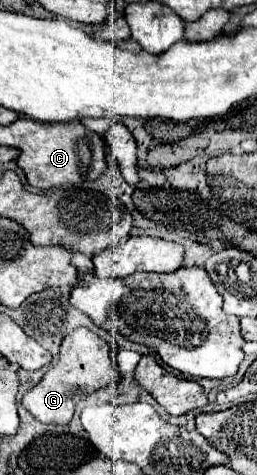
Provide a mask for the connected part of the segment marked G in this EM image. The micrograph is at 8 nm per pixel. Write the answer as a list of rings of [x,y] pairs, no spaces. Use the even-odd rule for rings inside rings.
[[[76,328],[62,340],[58,362],[44,374],[44,378],[32,390],[24,394],[22,404],[36,420],[44,424],[68,424],[74,416],[74,404],[80,396],[96,392],[116,380],[118,368],[110,344],[104,338],[98,338],[88,328]]]

